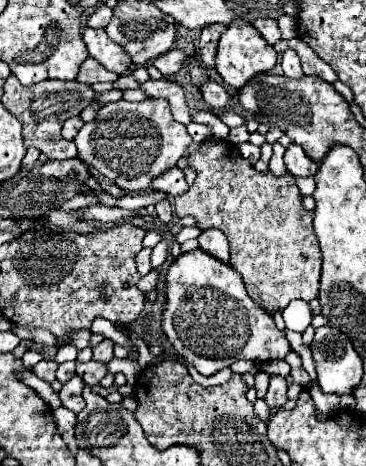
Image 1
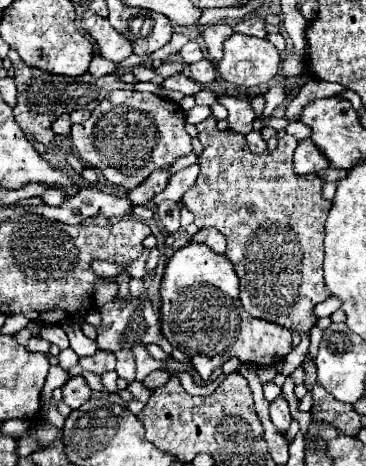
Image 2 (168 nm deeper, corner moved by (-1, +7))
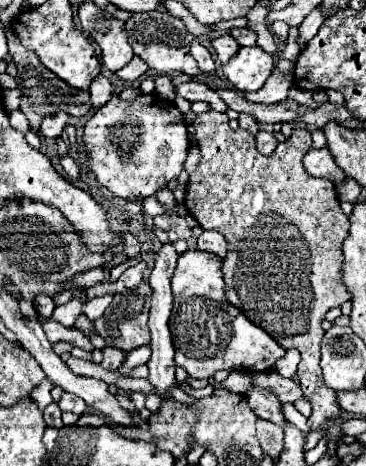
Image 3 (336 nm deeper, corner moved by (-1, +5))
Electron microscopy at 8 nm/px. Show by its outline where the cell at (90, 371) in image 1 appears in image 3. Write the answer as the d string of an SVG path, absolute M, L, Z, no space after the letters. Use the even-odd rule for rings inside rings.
M104 348L102 350L102 354L104 354L104 358L102 358L102 368L106 368L106 370L116 370L120 364L122 364L122 360L124 360L124 352L122 350L116 350L116 348Z

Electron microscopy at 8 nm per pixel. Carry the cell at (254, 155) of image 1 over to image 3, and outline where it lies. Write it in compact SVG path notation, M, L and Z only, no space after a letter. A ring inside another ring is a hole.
M258 132L256 134L256 148L262 154L272 154L276 144L278 144L278 140L276 140L276 136L272 132Z

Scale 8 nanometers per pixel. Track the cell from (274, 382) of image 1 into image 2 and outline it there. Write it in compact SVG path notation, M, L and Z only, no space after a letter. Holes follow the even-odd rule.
M282 396L270 404L270 416L272 416L272 422L274 422L276 430L286 438L292 416L290 416L290 410L288 410L288 402Z

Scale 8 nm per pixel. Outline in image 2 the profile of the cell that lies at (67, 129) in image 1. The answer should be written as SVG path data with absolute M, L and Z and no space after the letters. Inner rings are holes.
M62 114L62 116L56 118L56 122L52 124L52 132L62 134L62 136L70 134L70 118L68 118L68 114Z

